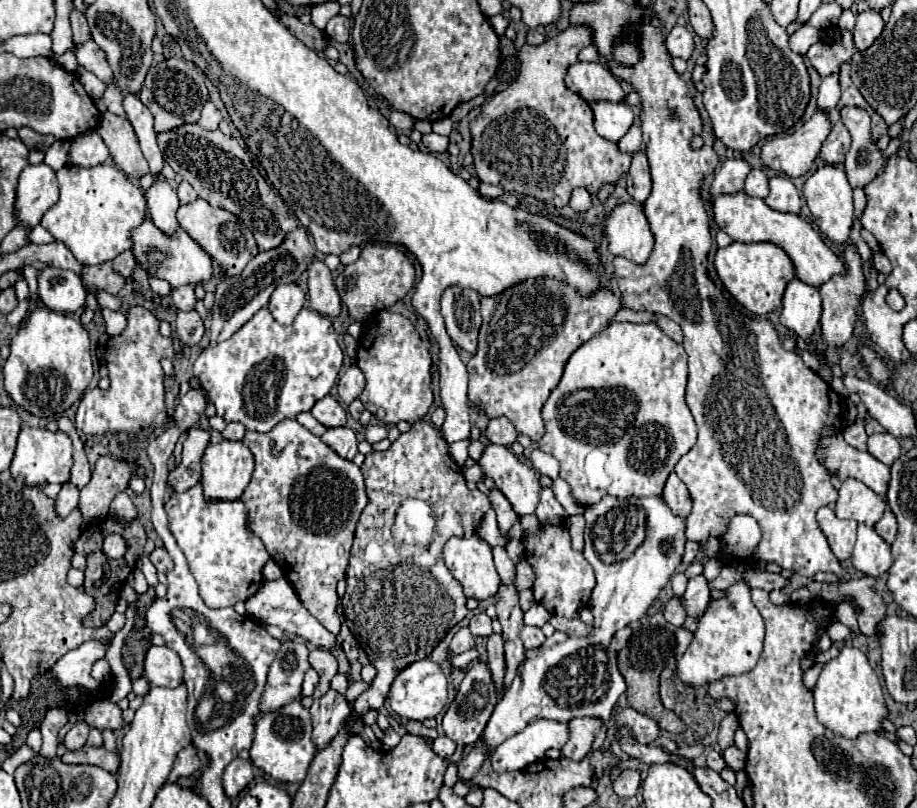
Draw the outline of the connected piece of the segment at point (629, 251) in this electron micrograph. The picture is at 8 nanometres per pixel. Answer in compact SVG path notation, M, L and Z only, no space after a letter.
M624 202L612 208L604 222L608 250L614 256L624 256L634 264L644 264L652 252L654 236L642 206Z

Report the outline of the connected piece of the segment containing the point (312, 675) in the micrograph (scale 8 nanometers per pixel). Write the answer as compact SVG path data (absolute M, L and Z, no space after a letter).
M310 668L306 672L306 678L304 678L304 686L302 686L302 696L312 696L312 692L316 690L320 678L318 678L318 672L314 668Z

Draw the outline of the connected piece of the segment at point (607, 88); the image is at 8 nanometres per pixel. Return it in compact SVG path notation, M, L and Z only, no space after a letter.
M600 62L572 64L566 74L566 86L588 102L598 102L598 100L624 102L626 98L620 82Z

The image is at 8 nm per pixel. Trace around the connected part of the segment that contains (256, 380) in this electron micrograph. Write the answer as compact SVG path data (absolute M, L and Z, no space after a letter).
M262 308L244 328L240 328L240 332L204 352L210 354L198 356L194 362L194 374L200 378L210 402L216 406L216 414L226 422L240 422L246 430L254 432L270 432L284 418L296 418L300 412L312 410L312 406L332 390L342 366L342 350L330 318L308 308L302 308L290 326L278 324L270 310Z

